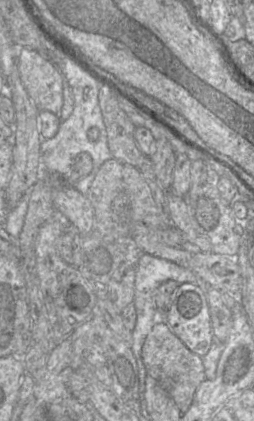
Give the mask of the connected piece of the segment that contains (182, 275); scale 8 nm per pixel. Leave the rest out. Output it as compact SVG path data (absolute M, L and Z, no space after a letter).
M144 253L135 266L135 287L134 287L134 301L133 305L136 310L136 324L132 331L132 351L136 358L139 376L139 396L144 398L147 370L142 358L142 348L145 339L154 324L157 322L157 310L155 307L155 291L164 282L174 280L179 284L192 283L198 286L203 286L204 282L200 280L192 271L181 267L173 262L154 257L150 254Z

